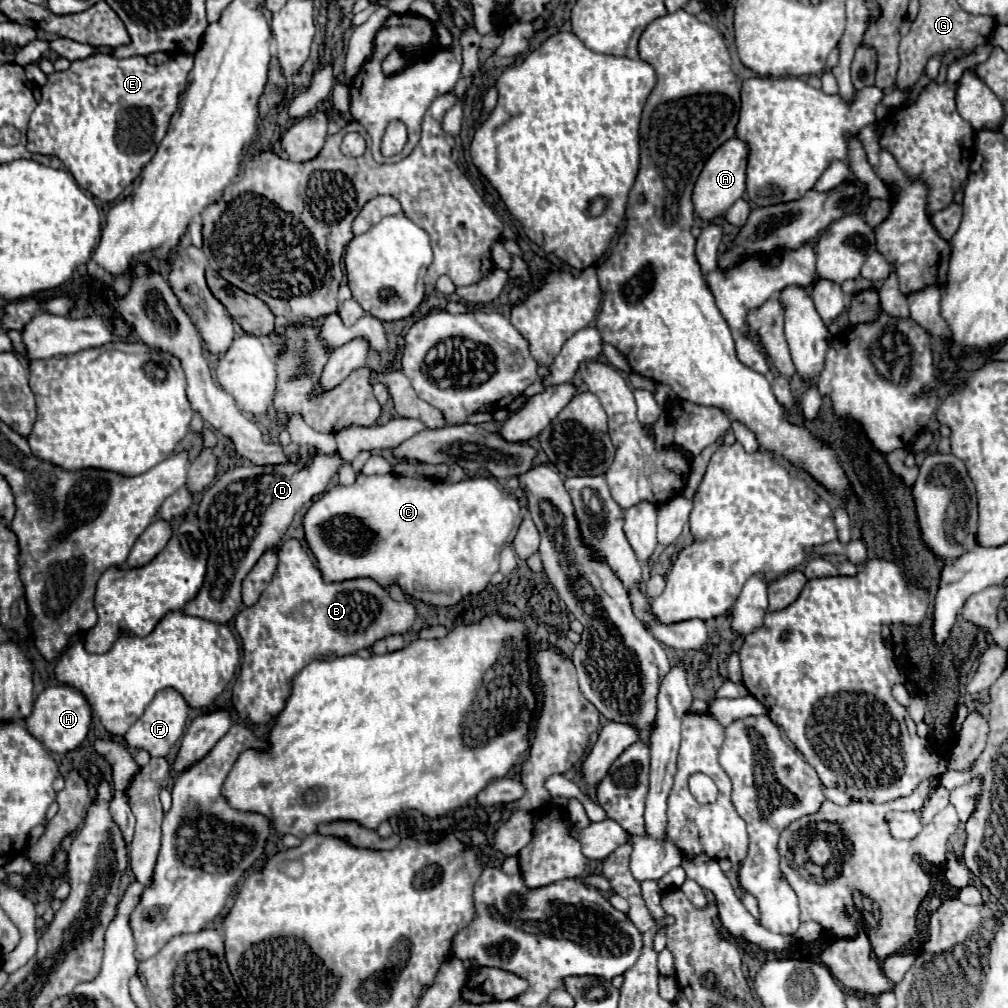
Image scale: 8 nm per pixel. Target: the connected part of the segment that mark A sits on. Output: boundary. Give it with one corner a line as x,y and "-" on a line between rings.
732,137
728,139
728,143
724,143
724,147
716,149
716,155
712,155
712,159
708,159
708,163
704,165
704,171
700,173
700,179
696,179
696,187
694,187
694,209
702,219
714,219
722,213
726,213
734,201
738,201
740,197
744,197
746,193
746,165
748,165
748,143

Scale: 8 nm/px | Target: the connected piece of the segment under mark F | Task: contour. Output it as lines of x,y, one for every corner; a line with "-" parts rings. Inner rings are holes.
164,689
154,697
154,701
144,711
144,715
128,729
128,733
124,735
124,741
130,749
148,751
150,757
168,757
172,747
184,735
186,717
188,717
188,703
184,701
184,697
174,689

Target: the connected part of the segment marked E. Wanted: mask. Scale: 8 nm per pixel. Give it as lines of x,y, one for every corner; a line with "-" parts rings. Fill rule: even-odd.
106,53
72,61
70,69
50,75
48,83
42,87
42,99
28,125
28,151
58,157
84,191
90,191
102,201
114,201
154,157
178,109
178,95
186,89
192,63
194,59
186,55
172,57
162,65
150,65
144,57
114,59

